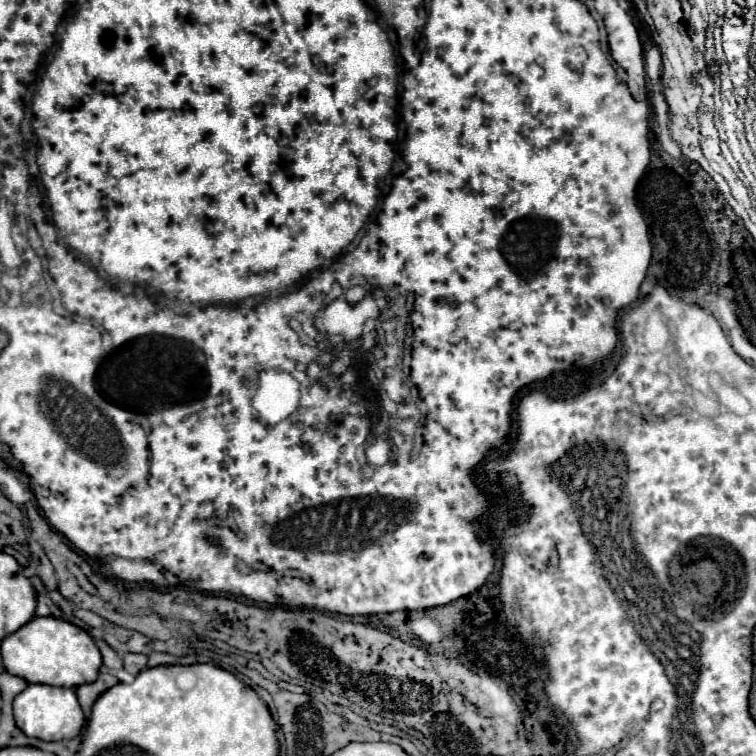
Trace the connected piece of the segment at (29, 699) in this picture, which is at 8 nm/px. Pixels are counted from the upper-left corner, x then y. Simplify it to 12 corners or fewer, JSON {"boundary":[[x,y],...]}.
{"boundary":[[28,684],[14,720],[26,736],[72,740],[84,714],[72,688]]}

